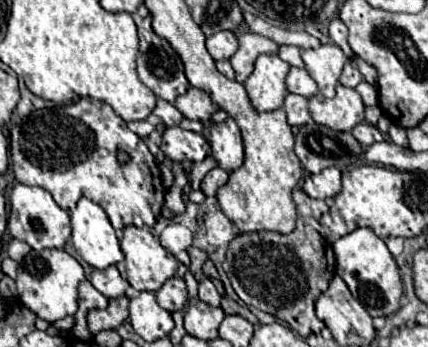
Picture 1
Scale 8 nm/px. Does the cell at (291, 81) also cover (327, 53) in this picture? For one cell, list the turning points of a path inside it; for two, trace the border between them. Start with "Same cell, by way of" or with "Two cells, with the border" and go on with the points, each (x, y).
Two cells, with the border (305, 67), (305, 69), (308, 71), (308, 74), (310, 74), (310, 76), (316, 81), (316, 84), (319, 88), (319, 93)

